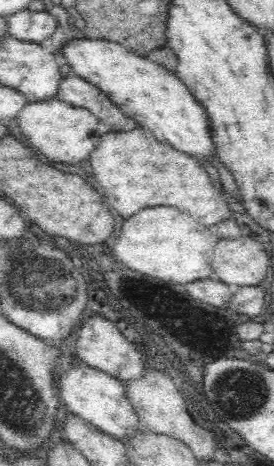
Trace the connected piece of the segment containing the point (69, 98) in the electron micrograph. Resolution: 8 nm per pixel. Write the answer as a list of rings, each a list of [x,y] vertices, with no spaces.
[[[74,74],[61,78],[55,97],[76,107],[87,108],[110,131],[129,131],[138,124],[126,116],[98,85]]]

